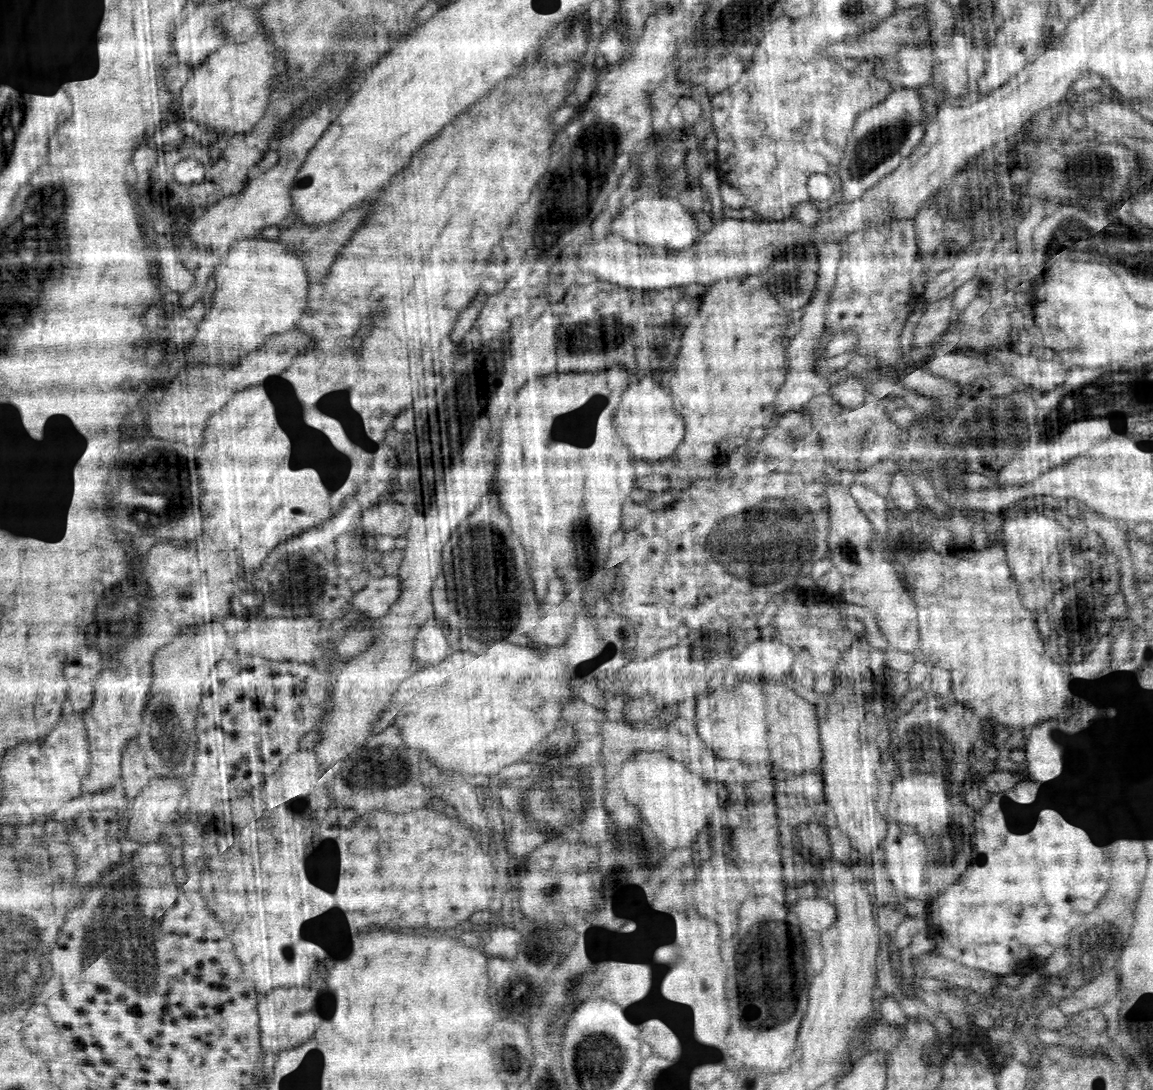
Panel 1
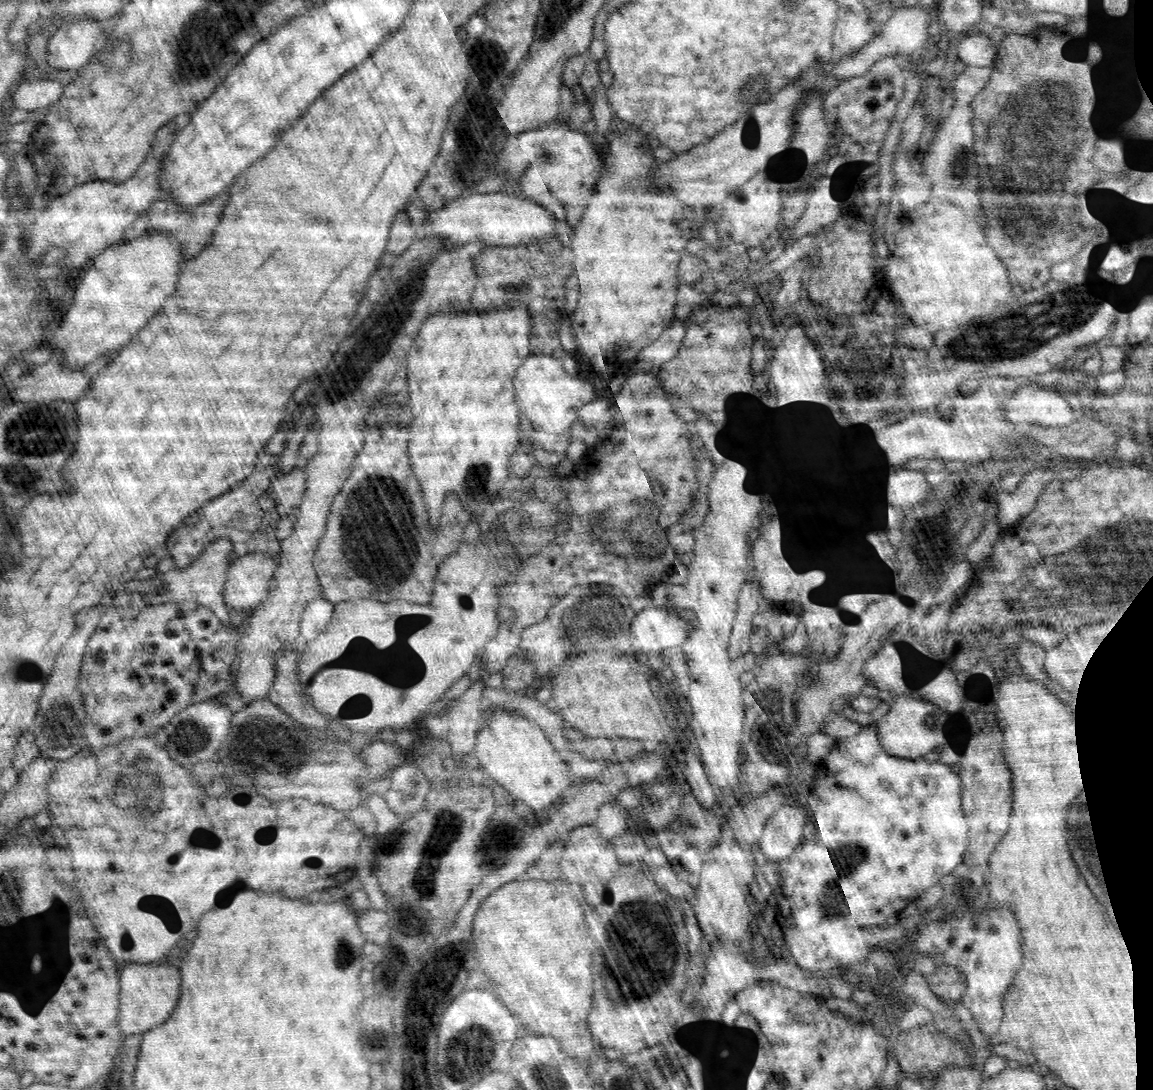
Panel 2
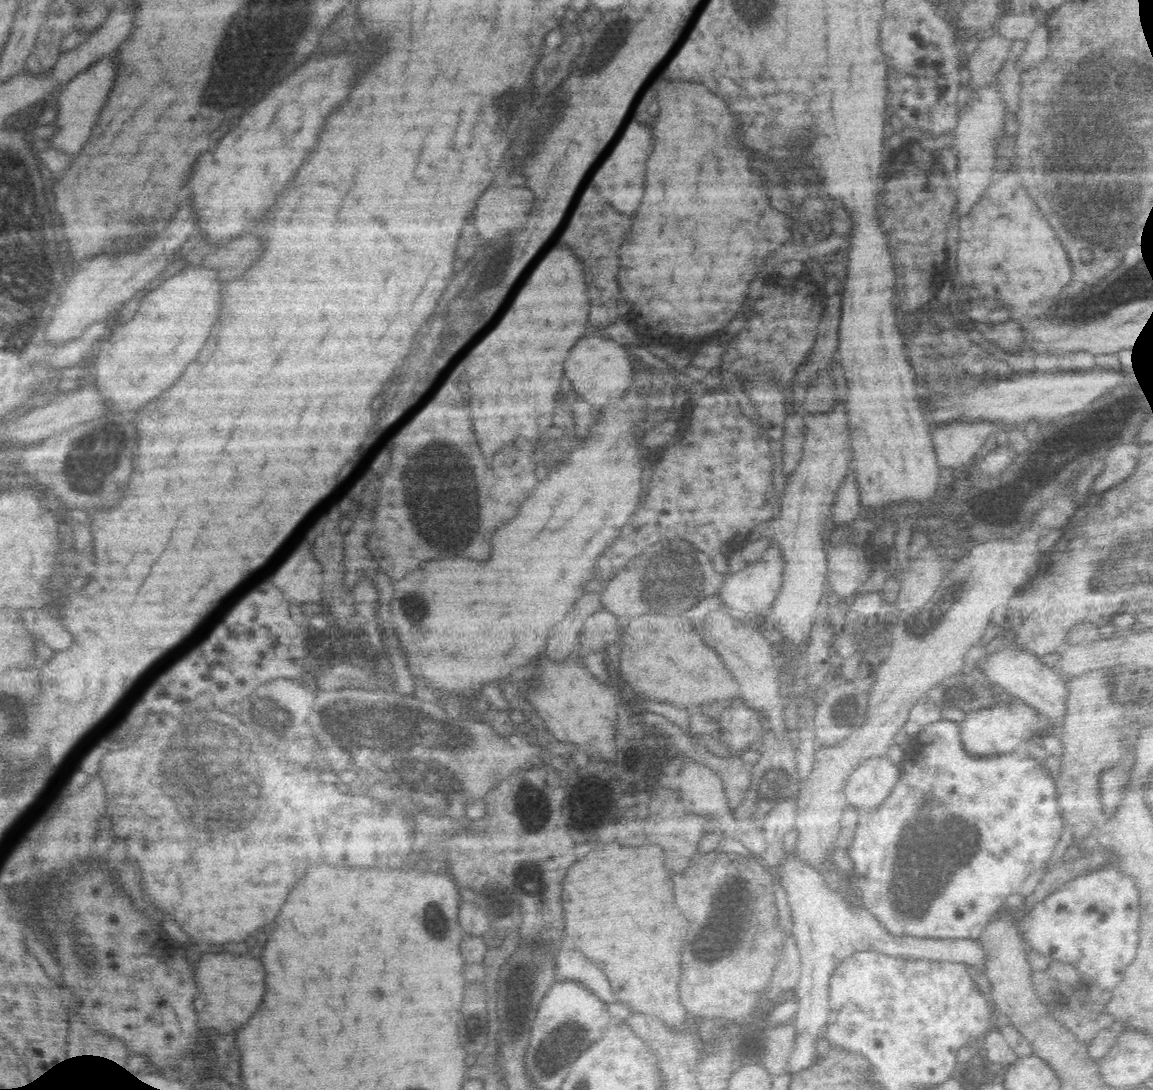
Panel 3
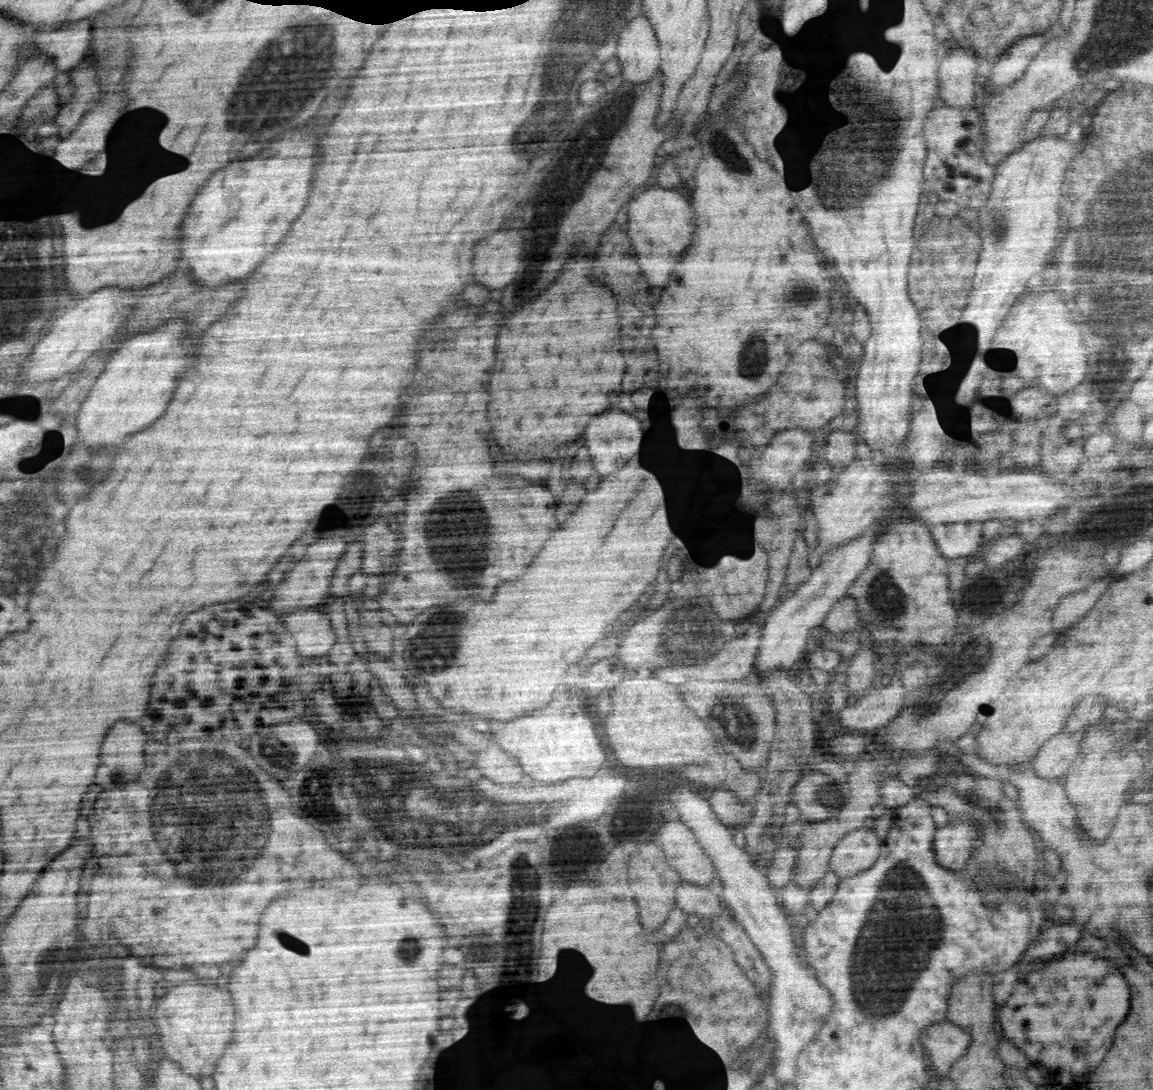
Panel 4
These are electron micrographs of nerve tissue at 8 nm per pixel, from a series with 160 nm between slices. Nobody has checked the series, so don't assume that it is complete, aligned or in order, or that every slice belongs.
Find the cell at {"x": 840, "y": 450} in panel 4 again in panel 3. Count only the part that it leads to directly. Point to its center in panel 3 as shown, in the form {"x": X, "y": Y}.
{"x": 821, "y": 395}

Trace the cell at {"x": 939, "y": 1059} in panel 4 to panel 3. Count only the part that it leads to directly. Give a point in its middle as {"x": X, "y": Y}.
{"x": 828, "y": 929}

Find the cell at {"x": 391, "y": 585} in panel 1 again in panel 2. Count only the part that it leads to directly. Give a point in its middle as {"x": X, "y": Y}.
{"x": 248, "y": 582}

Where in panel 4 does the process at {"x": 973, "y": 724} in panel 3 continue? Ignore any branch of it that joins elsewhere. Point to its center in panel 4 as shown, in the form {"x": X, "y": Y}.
{"x": 954, "y": 846}

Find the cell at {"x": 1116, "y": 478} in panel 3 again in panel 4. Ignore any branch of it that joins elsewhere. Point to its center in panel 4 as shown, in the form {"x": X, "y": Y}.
{"x": 1136, "y": 558}

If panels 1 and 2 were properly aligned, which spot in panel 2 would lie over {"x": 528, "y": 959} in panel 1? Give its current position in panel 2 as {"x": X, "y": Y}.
{"x": 397, "y": 942}

